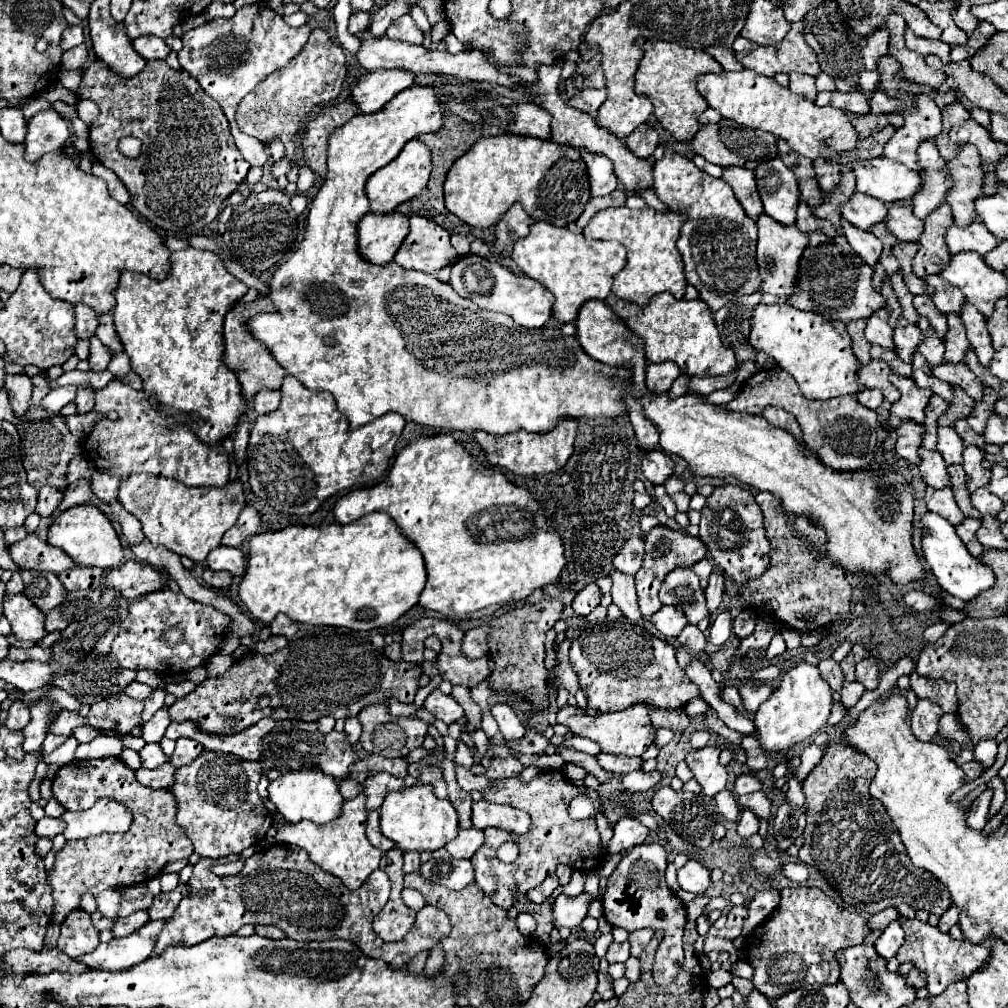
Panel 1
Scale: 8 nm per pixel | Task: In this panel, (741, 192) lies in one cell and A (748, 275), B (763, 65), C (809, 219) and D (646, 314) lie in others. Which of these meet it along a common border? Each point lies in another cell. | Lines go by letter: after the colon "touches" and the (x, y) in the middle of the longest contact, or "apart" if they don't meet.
A: touches (738, 199)
B: apart
C: apart
D: apart

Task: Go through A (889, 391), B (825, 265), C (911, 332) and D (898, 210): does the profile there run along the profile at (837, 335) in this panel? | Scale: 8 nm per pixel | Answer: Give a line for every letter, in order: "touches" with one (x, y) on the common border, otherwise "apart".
A: touches (858, 379)
B: touches (815, 312)
C: apart
D: apart

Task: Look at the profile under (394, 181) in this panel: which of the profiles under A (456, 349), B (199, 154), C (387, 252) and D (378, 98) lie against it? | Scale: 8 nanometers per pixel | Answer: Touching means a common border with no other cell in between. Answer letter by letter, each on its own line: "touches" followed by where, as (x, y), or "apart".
A: touches (381, 168)
B: apart
C: touches (381, 213)
D: apart

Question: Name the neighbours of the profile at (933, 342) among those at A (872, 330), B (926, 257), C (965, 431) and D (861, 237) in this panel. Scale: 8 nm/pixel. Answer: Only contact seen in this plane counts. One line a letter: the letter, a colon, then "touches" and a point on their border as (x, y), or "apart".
A: apart
B: apart
C: apart
D: apart

